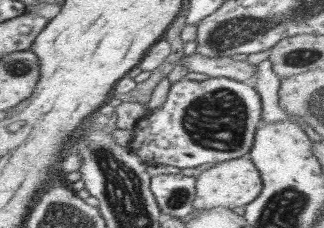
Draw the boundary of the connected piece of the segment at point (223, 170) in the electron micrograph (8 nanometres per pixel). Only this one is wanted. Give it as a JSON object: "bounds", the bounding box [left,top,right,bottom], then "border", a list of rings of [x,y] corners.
{"bounds":[193,156,263,210],"border":[[[248,156],[214,164],[213,167],[197,173],[195,178],[197,192],[193,201],[193,209],[201,210],[212,208],[232,210],[234,207],[244,207],[258,197],[263,186],[259,171]]]}

